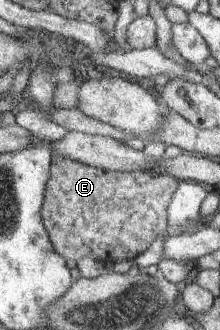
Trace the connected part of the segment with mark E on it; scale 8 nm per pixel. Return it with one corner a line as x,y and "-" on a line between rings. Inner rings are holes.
59,153
53,154
53,159
51,163
50,179
46,182
46,202
42,208
42,215
44,218
44,223
46,224
47,230
50,232
50,237
54,247
57,249
58,253
61,253
66,258
71,258
71,260
80,261
83,257
96,257
104,261
105,263
113,263
120,260
132,259
137,256
139,252
147,250
153,240
164,234
168,228
168,210
170,209
170,204
172,203
174,194
179,188
180,181
174,177
156,174
153,170
151,171
131,171
131,172
119,172
119,171
105,171
97,167
92,167
91,165
86,165
81,161
69,158
67,155
62,155

